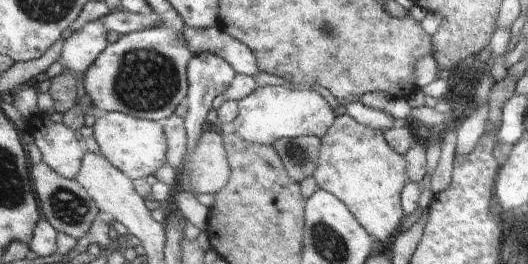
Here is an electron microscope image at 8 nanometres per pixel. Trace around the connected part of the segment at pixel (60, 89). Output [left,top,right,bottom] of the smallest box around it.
[48,67,84,113]

